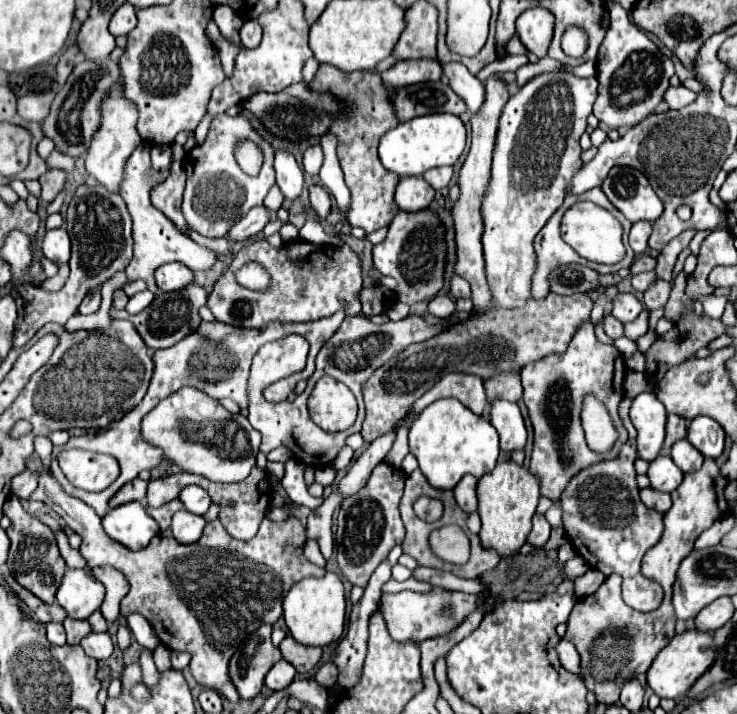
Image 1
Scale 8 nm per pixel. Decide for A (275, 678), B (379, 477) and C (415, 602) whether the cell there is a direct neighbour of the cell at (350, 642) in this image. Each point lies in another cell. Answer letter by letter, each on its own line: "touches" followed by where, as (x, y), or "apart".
A: apart
B: touches (373, 571)
C: touches (380, 600)

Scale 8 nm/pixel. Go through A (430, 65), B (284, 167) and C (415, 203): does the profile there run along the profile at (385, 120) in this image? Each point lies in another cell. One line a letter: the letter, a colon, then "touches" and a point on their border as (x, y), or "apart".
A: touches (383, 82)
B: apart
C: touches (394, 195)

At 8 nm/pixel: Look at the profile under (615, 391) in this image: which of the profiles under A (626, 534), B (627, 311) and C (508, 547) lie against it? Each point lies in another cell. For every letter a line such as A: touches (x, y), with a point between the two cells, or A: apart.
A: touches (588, 468)
B: apart
C: touches (537, 476)

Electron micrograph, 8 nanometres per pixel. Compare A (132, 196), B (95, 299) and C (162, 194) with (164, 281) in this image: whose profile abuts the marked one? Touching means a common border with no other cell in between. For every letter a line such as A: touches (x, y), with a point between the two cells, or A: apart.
A: touches (170, 262)
B: apart
C: apart

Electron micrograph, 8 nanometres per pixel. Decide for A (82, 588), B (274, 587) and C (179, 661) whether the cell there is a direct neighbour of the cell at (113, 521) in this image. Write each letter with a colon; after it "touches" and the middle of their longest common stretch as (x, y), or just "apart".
A: apart
B: touches (120, 542)
C: apart

